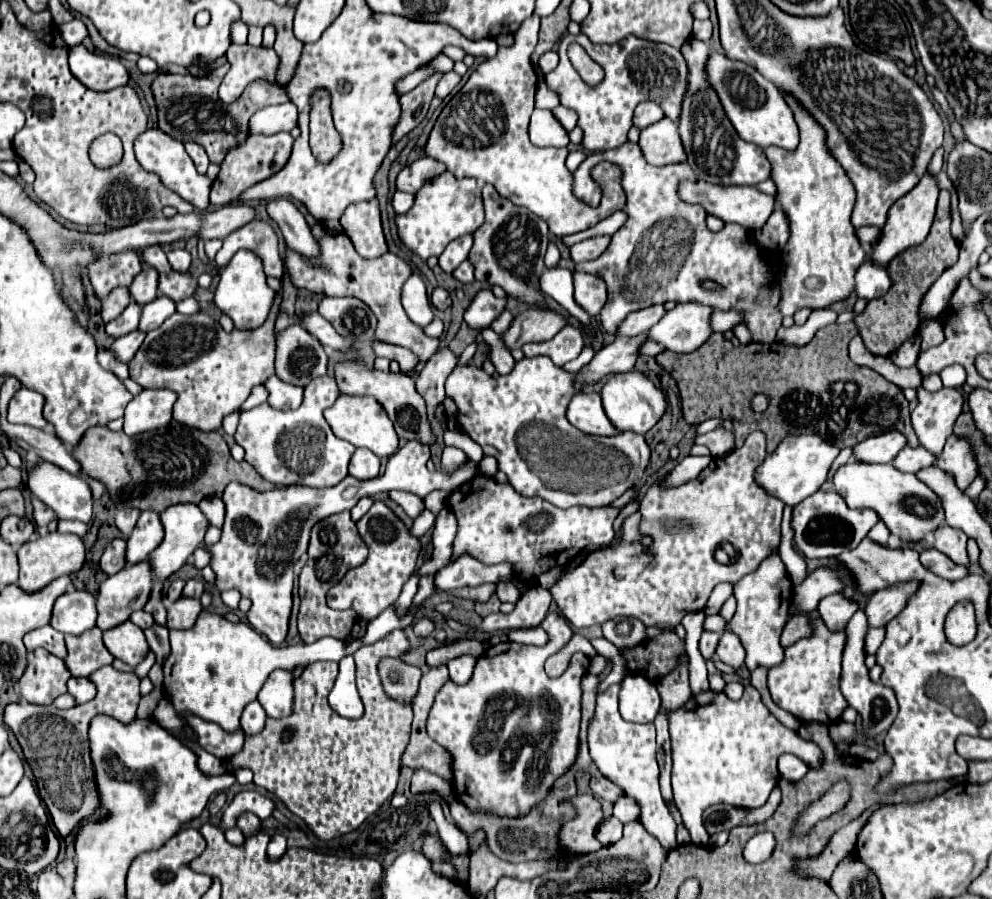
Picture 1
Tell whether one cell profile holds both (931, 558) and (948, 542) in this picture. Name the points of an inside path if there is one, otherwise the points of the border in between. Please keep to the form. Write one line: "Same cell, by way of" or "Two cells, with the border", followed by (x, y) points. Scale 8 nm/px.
Two cells, with the border (935, 547), (936, 550), (948, 556), (954, 564), (968, 567)

